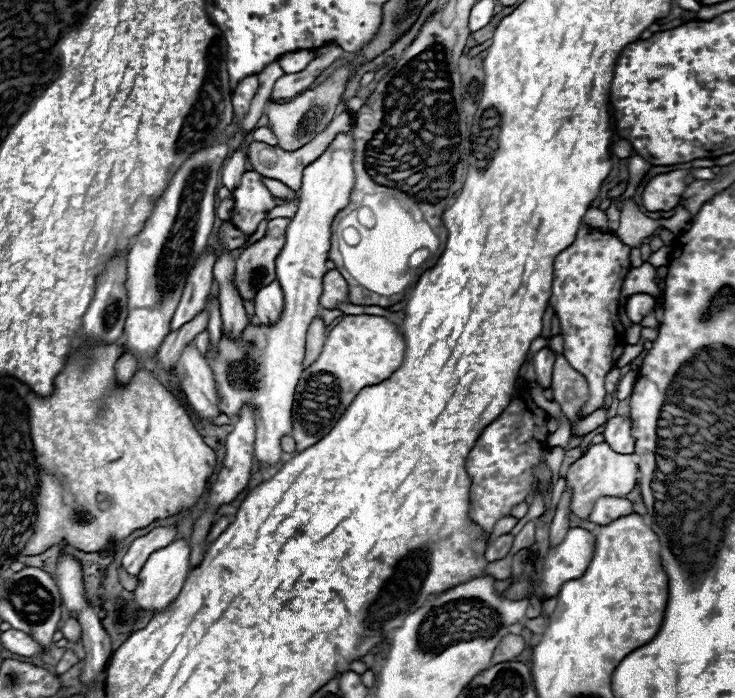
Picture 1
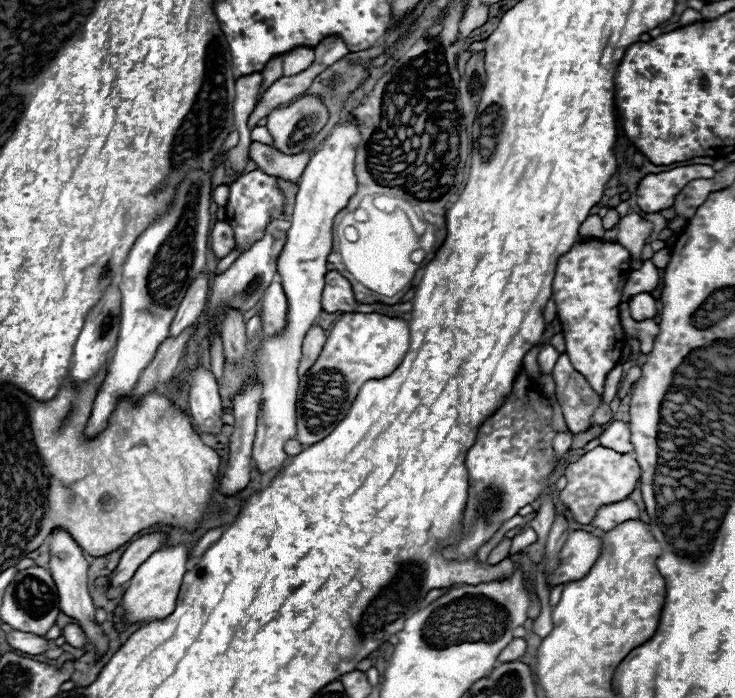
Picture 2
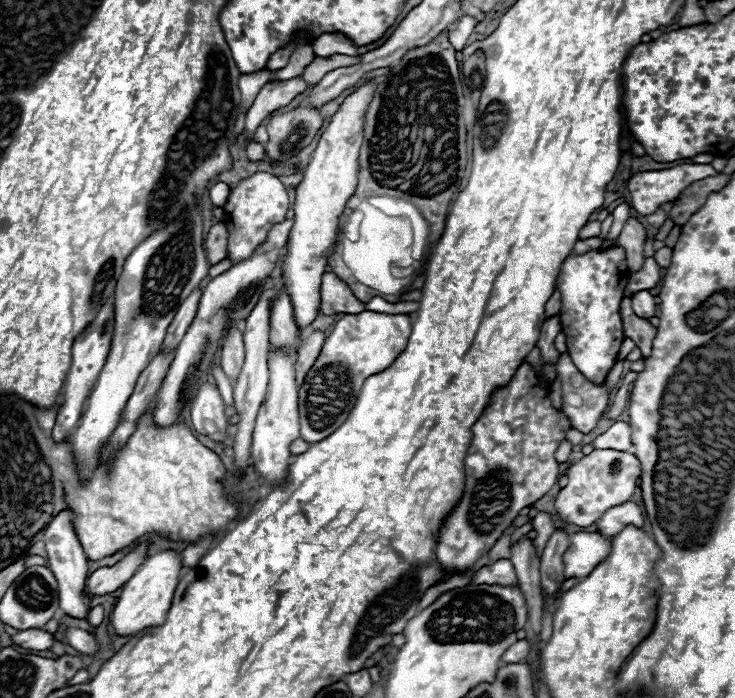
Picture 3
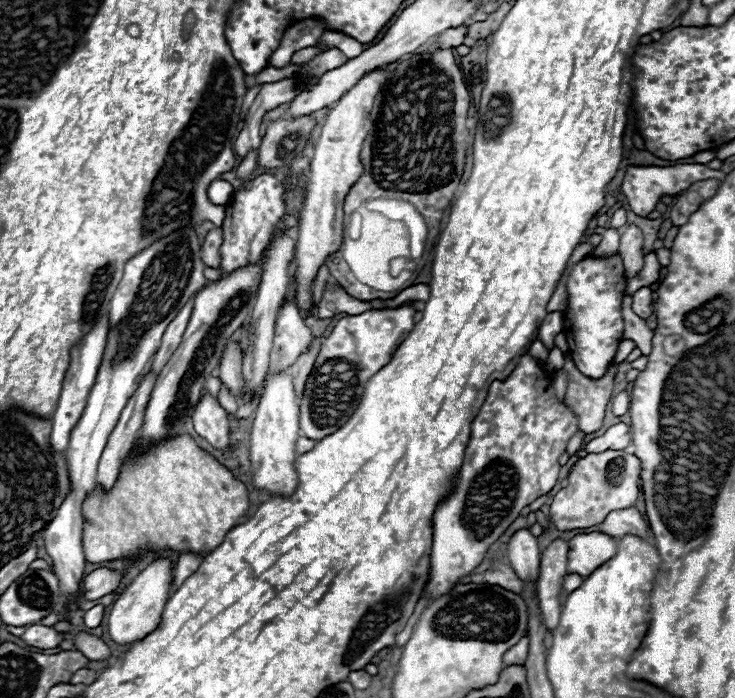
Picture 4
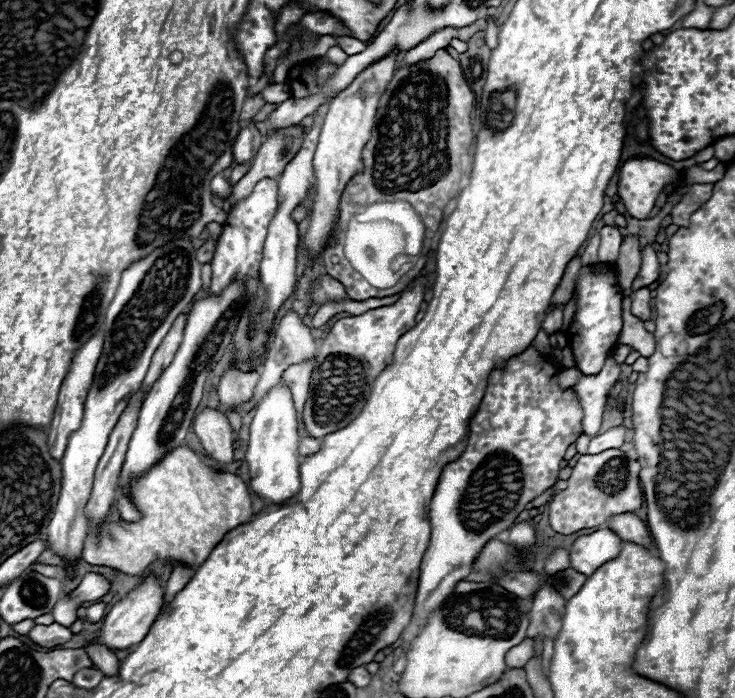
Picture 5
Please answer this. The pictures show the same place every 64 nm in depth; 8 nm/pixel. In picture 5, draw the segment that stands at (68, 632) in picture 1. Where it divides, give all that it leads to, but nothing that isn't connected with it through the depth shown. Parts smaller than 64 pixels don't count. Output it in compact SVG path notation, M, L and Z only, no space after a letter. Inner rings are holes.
M86 644L84 650L86 650L86 654L90 656L90 660L92 660L104 674L110 676L112 672L116 672L116 668L118 668L118 658L114 656L112 650L108 650L108 648L102 646L102 644Z

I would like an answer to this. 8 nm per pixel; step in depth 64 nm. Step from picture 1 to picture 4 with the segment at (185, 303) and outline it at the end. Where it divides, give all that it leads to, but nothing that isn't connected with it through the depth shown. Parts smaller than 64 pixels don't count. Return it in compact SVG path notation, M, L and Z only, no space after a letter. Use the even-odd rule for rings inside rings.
M194 296L184 304L184 308L176 314L176 320L172 320L172 324L168 324L166 332L164 332L164 340L154 356L154 364L152 364L152 370L160 372L162 366L172 358L172 352L178 348L184 332L186 332L186 326L190 322L190 316L192 316L192 308L194 308Z

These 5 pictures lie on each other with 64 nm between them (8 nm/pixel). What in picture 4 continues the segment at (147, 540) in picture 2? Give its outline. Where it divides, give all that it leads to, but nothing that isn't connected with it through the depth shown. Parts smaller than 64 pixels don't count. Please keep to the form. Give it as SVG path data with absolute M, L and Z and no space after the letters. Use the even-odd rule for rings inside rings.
M98 568L90 574L84 576L82 580L82 596L86 600L98 600L110 592L114 592L120 584L122 572L118 570L110 570L110 568Z

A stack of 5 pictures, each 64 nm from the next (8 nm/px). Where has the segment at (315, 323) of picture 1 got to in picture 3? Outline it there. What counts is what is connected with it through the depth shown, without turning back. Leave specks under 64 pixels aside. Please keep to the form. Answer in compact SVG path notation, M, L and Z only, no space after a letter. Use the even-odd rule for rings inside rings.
M312 330L312 332L304 338L304 342L302 342L300 350L298 350L298 360L296 360L296 384L298 384L298 386L304 382L304 376L306 376L308 370L312 368L316 356L320 354L324 340L326 340L326 336L324 336L324 332L320 332L320 330Z

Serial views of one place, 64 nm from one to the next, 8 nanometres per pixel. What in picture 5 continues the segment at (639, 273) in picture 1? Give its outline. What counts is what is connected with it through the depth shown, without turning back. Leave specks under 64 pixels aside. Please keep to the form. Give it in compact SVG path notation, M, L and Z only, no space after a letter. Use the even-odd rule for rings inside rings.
M648 246L642 250L642 268L640 268L636 280L632 282L632 286L634 286L634 290L640 290L640 288L656 282L658 276L660 276L660 264L656 258L656 250L652 246Z

